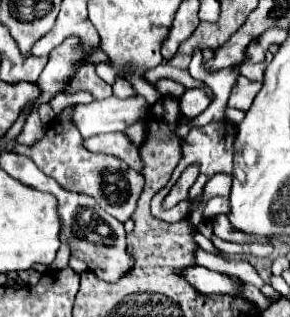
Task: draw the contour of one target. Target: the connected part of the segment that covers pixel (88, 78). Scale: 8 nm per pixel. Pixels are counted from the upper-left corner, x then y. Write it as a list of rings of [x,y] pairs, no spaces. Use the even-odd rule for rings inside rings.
[[[82,66],[80,74],[76,74],[76,78],[72,78],[72,86],[68,86],[68,90],[64,90],[64,94],[76,94],[76,92],[90,92],[94,96],[94,100],[102,100],[112,96],[112,86],[106,84],[96,72],[94,66]]]

